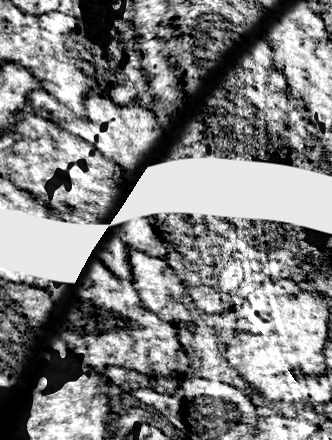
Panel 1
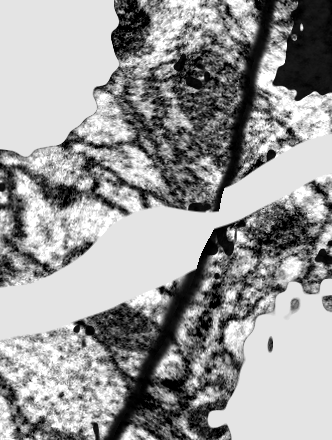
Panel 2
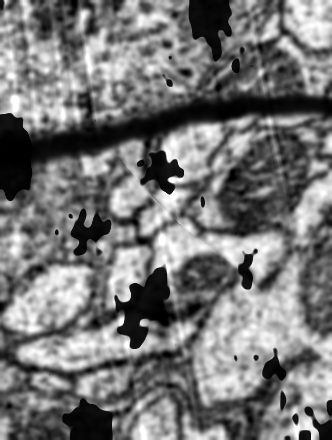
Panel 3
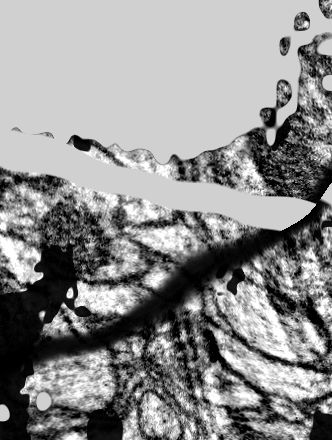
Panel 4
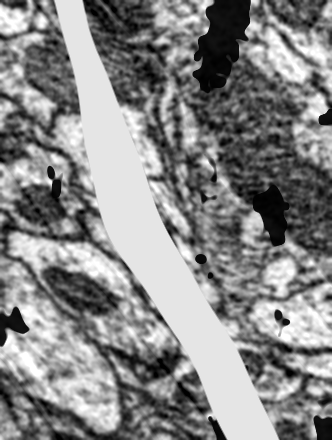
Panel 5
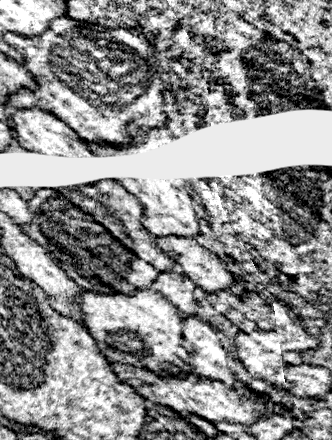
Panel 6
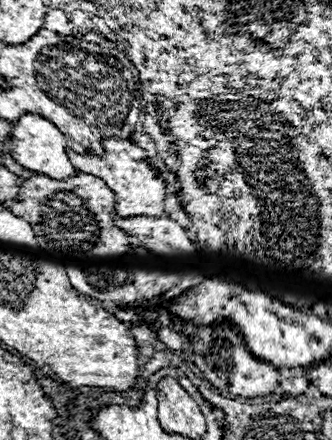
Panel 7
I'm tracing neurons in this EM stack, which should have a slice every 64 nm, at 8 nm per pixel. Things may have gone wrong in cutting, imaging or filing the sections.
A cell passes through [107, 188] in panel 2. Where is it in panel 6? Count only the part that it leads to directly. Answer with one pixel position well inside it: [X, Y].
[178, 288]

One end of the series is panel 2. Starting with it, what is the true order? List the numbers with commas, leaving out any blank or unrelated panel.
2, 1, 5, 4, 7, 3, 6

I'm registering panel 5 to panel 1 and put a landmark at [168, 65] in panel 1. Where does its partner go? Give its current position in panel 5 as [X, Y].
[168, 107]

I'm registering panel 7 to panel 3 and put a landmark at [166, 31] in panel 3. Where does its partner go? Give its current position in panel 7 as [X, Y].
[164, 24]

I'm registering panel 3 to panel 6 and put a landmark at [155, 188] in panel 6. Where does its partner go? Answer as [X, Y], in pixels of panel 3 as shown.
[190, 139]

